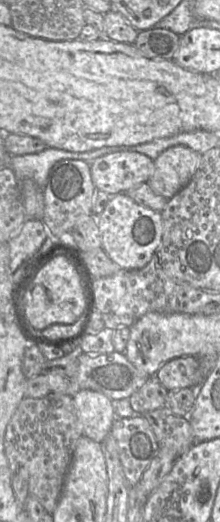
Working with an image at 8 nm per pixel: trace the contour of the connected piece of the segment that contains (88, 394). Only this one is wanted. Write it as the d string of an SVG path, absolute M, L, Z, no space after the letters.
M74 389L71 392L82 435L102 442L115 420L113 401L100 392Z

